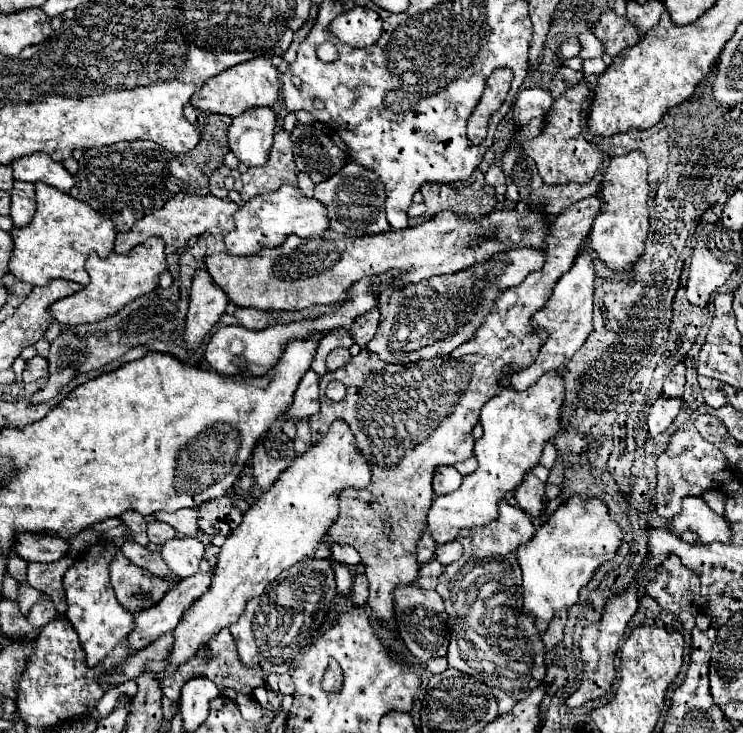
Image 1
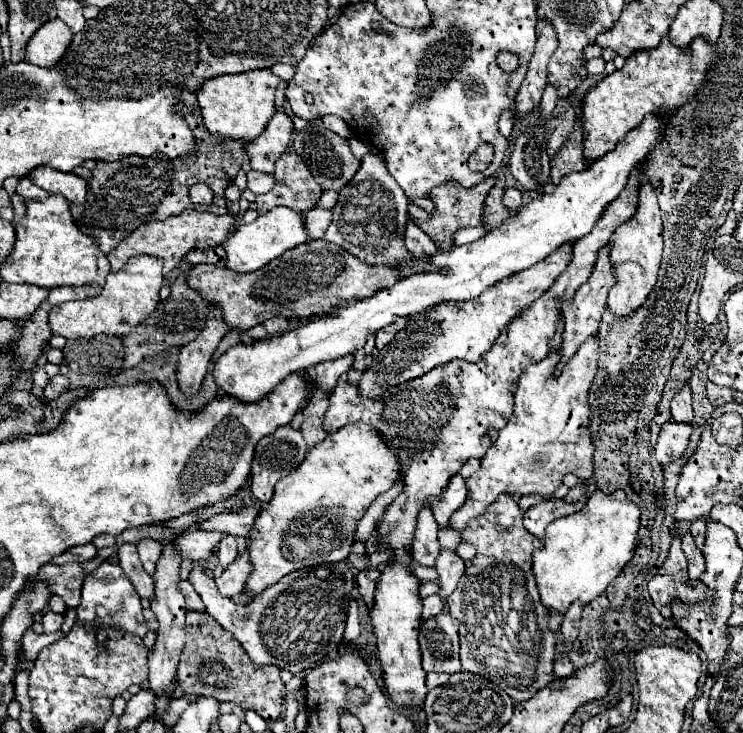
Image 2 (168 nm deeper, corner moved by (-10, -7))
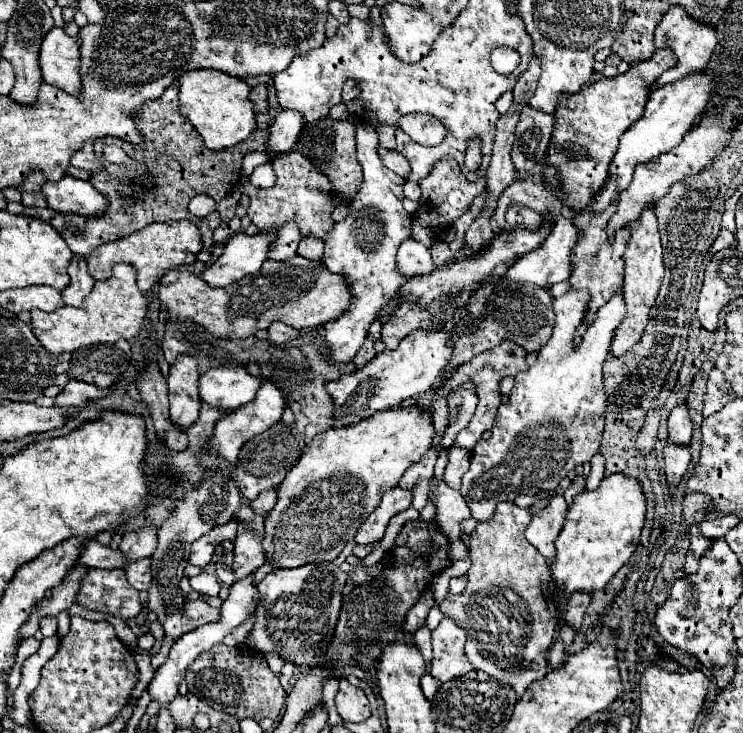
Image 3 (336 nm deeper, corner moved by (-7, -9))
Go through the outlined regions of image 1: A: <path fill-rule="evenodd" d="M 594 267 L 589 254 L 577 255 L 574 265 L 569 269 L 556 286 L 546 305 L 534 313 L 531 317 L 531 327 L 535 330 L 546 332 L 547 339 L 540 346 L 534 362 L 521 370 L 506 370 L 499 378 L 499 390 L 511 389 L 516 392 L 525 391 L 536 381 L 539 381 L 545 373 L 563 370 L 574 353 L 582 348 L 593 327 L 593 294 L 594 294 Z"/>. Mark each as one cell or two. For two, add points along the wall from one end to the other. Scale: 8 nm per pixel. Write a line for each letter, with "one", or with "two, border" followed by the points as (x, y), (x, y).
A: one

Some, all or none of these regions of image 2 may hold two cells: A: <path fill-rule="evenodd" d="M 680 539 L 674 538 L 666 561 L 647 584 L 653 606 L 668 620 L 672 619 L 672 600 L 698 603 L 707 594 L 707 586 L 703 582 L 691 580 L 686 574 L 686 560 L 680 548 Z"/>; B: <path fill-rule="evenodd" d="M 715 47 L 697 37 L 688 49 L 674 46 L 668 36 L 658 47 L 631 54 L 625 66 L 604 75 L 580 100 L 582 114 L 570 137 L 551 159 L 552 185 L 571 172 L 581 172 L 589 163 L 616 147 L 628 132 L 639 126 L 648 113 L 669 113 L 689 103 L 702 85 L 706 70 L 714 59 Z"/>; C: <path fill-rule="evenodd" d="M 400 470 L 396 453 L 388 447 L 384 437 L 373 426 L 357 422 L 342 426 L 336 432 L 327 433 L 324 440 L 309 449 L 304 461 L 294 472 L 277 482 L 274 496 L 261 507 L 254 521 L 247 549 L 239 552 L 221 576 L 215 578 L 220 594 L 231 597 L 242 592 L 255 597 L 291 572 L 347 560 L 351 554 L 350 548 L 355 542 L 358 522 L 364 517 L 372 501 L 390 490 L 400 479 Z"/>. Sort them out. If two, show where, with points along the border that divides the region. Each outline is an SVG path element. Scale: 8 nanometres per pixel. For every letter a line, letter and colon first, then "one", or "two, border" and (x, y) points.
A: one
B: two, border (579, 120), (582, 131), (582, 155), (588, 163)
C: two, border (247, 548), (252, 569), (247, 576), (243, 592)

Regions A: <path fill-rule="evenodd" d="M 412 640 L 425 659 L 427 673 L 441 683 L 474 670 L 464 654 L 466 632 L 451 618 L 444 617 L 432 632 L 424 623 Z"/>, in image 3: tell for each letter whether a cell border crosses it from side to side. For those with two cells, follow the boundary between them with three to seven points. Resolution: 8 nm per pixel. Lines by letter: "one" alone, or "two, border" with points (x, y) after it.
A: two, border (432, 632), (431, 658), (427, 670)

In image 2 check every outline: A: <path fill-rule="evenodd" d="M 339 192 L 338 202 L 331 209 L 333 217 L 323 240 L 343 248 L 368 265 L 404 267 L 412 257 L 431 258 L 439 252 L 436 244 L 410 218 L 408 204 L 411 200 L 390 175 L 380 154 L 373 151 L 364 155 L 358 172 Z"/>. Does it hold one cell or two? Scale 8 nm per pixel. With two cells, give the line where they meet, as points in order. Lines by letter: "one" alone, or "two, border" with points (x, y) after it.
A: two, border (410, 218), (406, 222), (403, 232), (403, 242), (405, 248), (412, 256)

